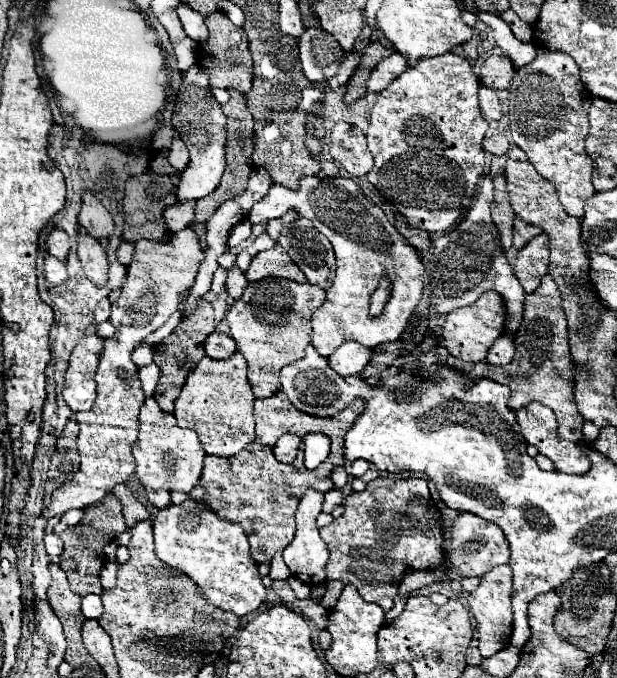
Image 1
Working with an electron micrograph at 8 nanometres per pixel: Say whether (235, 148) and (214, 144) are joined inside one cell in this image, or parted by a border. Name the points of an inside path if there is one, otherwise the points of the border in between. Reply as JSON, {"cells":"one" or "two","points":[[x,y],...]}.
{"cells":"two","points":[[216,190],[216,187],[218,187],[222,175],[224,174],[226,164],[226,116],[224,115],[221,106]]}

